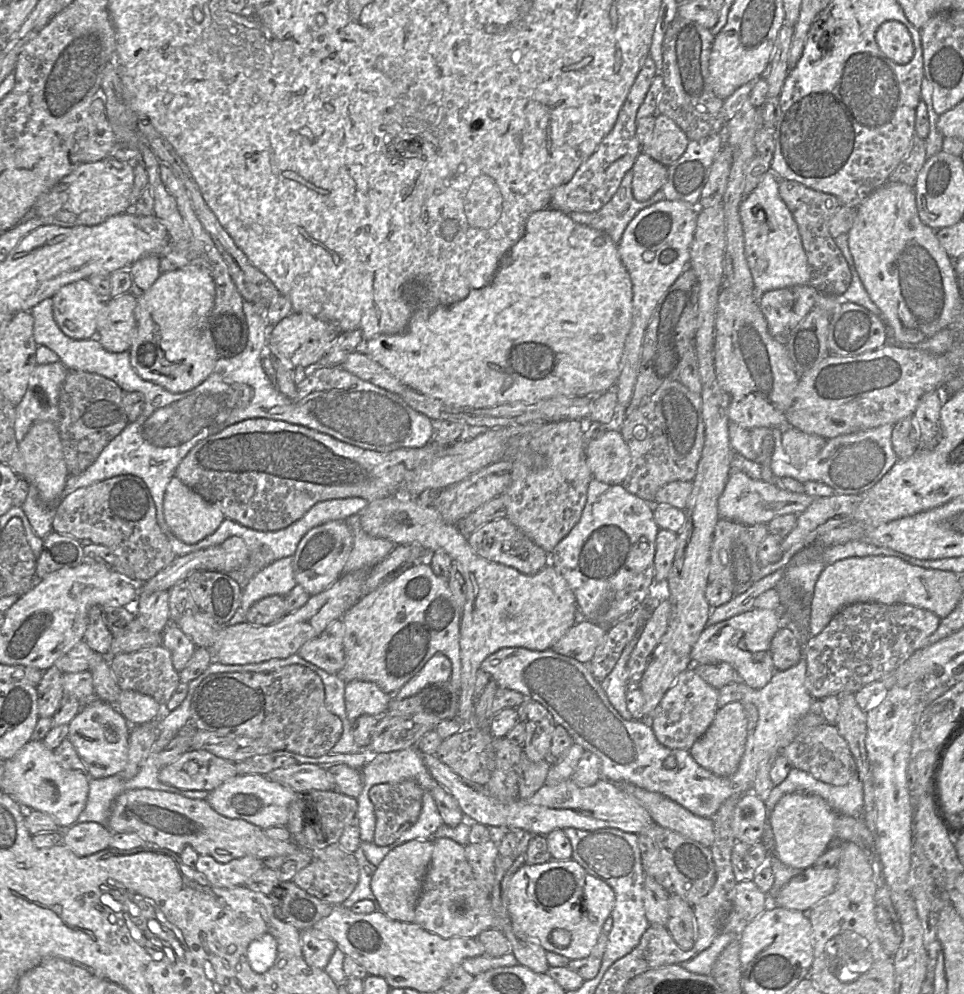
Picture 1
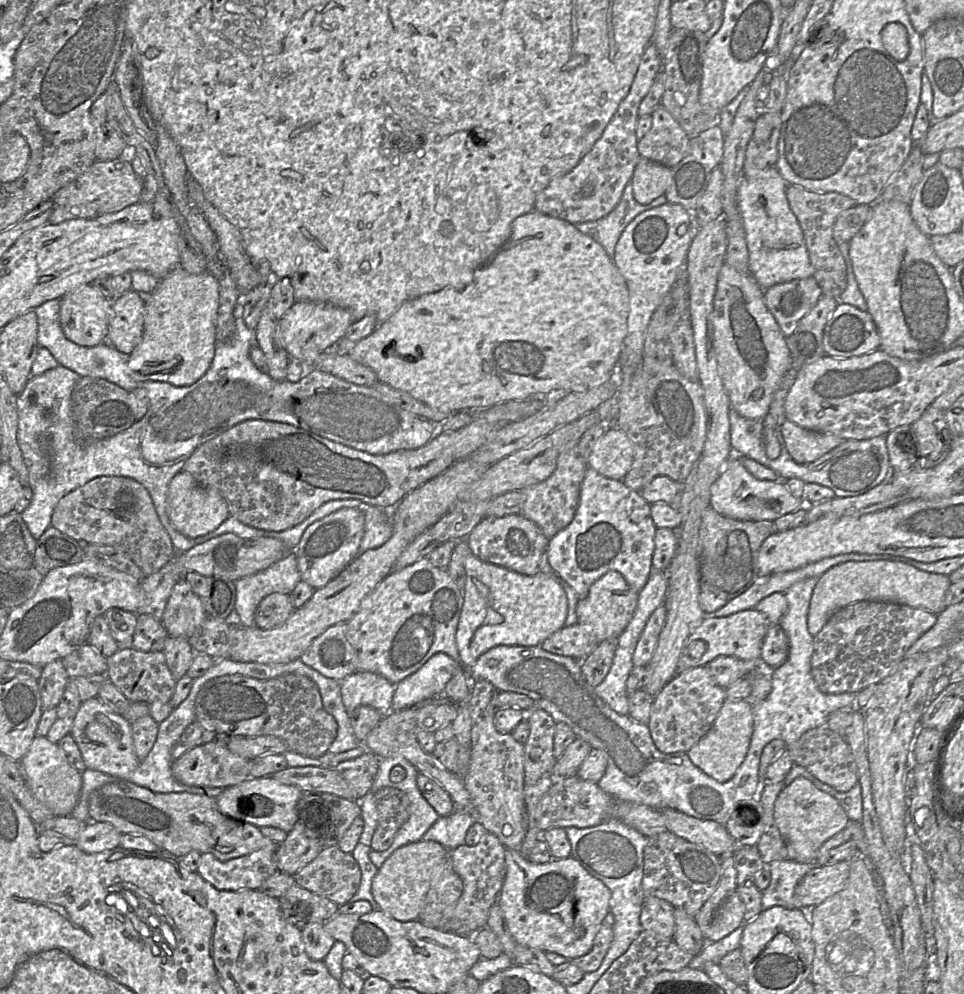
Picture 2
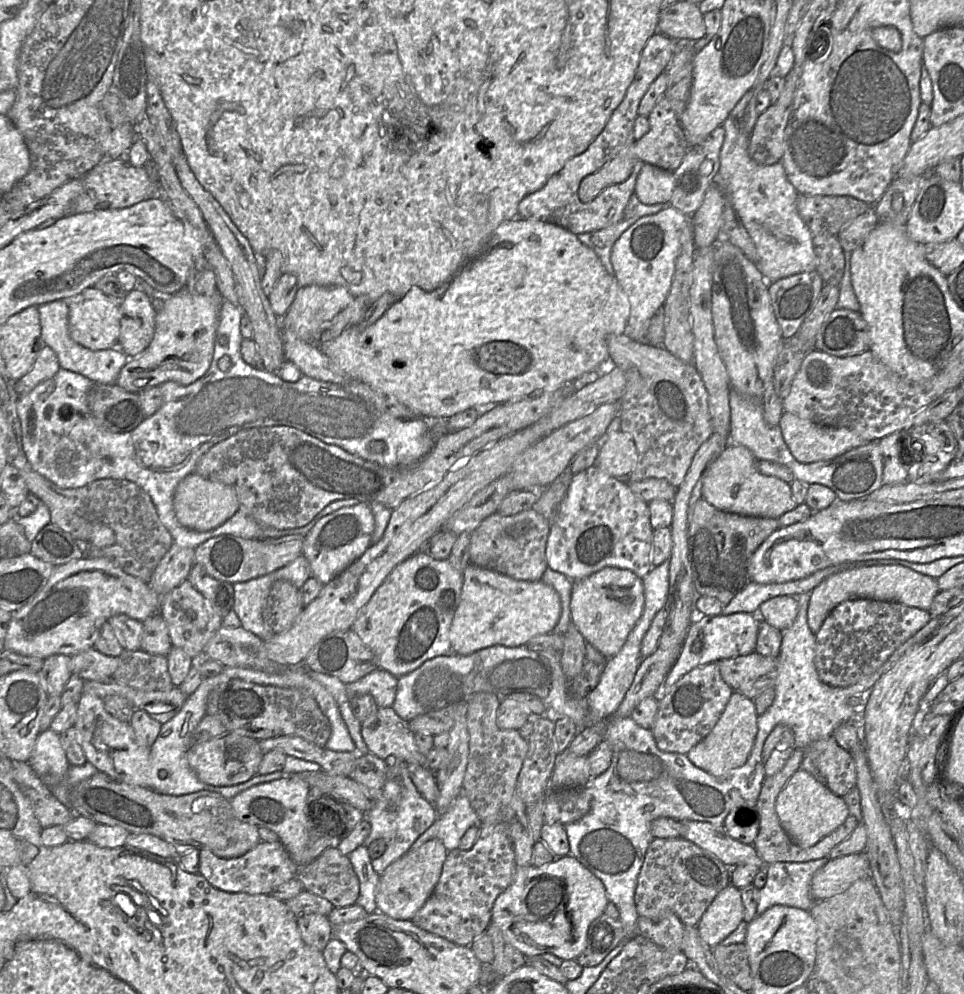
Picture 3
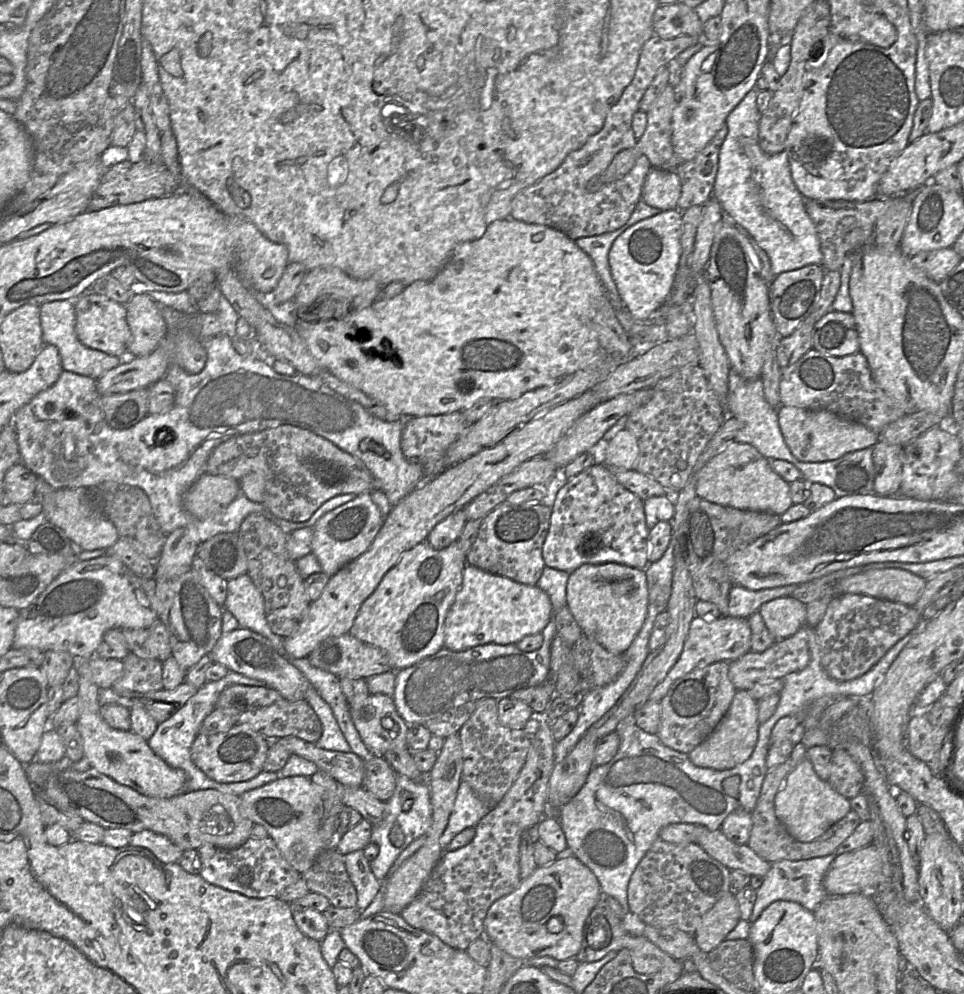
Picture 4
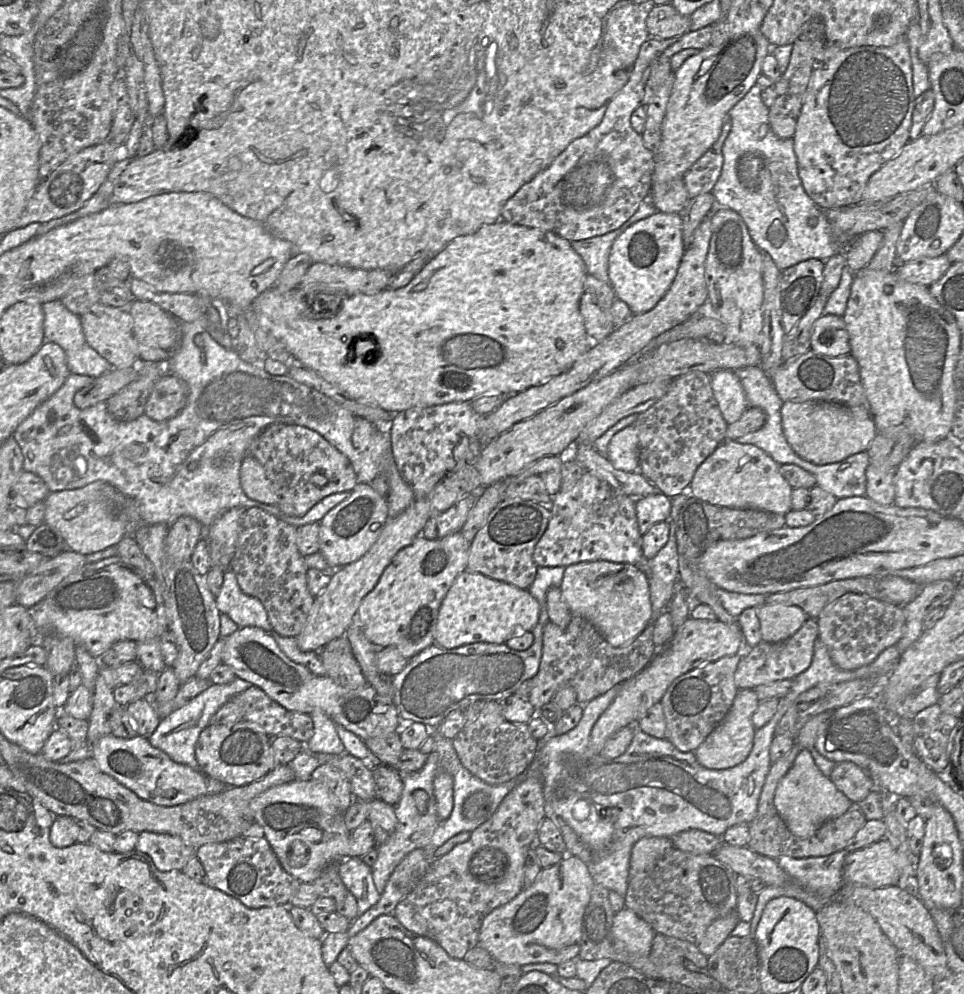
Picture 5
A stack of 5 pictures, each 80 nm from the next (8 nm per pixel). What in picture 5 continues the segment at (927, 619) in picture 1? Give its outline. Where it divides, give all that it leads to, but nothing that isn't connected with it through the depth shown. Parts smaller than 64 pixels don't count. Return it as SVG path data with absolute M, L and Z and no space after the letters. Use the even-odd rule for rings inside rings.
M848 593L824 608L817 618L819 638L833 663L842 670L855 670L873 662L886 648L897 644L903 634L903 606L865 594Z

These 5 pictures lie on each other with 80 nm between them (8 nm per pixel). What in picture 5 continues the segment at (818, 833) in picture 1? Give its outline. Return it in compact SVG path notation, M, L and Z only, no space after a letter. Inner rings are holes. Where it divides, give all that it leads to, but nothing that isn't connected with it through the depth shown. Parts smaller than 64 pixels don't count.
M801 749L793 765L779 781L774 794L774 806L792 834L809 838L827 820L844 814L852 801L837 789L832 780L817 767L810 749Z

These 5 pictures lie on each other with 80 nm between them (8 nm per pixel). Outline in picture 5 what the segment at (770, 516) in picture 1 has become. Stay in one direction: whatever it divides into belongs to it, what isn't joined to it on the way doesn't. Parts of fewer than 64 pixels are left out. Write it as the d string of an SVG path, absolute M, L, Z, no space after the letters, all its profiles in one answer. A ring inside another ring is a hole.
M724 440L698 467L690 483L691 496L712 505L757 509L785 515L791 510L792 487L767 453L751 444Z

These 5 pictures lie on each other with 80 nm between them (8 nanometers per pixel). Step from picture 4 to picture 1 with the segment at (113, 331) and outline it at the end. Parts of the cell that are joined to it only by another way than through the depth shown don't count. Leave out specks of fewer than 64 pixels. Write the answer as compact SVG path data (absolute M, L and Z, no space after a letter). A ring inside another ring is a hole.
M87 279L62 286L51 297L53 315L60 330L75 340L96 337L104 300Z

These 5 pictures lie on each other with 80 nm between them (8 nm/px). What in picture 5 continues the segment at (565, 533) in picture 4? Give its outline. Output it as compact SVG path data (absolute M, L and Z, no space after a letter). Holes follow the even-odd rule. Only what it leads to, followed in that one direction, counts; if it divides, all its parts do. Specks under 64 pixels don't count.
M585 471L572 489L568 491L560 490L556 495L552 496L549 505L552 516L546 531L535 546L533 561L538 567L567 567L590 561L610 561L639 565L644 555L635 502L634 497L619 492L607 481L589 471Z

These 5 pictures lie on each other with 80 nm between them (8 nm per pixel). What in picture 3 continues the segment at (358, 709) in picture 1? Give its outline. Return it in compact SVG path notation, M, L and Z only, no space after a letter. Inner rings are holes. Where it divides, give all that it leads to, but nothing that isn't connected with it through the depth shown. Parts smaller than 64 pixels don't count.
M376 669L361 679L345 685L350 698L368 694L371 695L379 708L393 705L397 688L397 677L382 669Z

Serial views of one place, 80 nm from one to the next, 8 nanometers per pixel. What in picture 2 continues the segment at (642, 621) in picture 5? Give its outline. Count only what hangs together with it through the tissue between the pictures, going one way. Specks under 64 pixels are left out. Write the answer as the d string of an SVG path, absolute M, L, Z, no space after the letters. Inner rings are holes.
M608 571L591 585L586 597L578 600L577 623L589 628L599 643L618 638L634 616L638 597L639 593L629 586L622 574Z

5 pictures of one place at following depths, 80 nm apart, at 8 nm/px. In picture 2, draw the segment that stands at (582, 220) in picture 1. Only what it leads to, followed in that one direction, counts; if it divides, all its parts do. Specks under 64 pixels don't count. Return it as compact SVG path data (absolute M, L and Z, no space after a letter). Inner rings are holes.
M629 182L619 203L608 215L596 221L574 225L580 232L602 245L607 255L613 260L617 241L627 225L640 213L666 203L668 200L665 195L656 198L649 204L638 203L633 195L632 183Z

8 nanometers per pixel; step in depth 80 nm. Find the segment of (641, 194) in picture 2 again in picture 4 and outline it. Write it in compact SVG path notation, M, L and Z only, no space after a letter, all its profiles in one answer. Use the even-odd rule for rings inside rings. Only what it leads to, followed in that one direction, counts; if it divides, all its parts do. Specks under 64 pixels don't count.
M653 167L644 182L642 200L661 211L677 209L681 194L681 181L676 170Z

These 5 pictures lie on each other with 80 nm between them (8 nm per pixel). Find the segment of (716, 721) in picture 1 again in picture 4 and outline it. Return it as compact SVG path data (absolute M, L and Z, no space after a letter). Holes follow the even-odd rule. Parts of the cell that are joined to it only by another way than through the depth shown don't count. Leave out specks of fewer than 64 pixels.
M738 689L731 705L712 733L688 753L691 762L703 768L724 770L744 762L752 754L758 738L758 701L748 690Z

